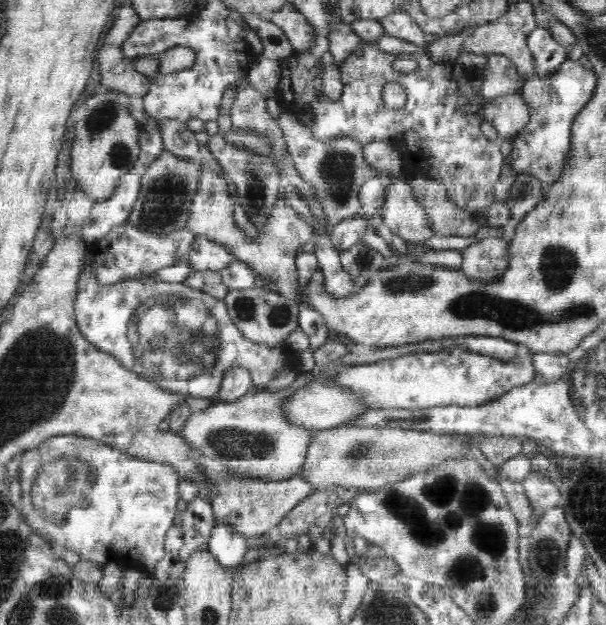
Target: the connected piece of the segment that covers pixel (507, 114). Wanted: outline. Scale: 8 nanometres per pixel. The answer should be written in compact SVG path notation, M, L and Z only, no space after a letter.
M517 90L483 104L483 118L497 129L499 142L505 140L506 144L510 144L508 141L530 121L530 110L521 92Z

